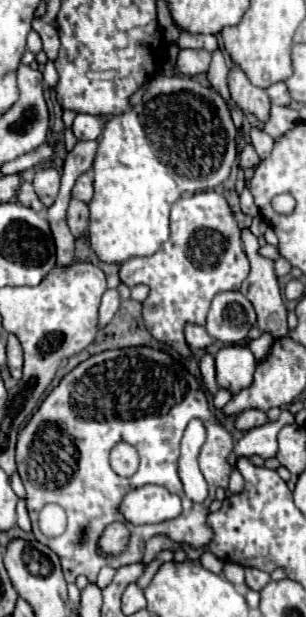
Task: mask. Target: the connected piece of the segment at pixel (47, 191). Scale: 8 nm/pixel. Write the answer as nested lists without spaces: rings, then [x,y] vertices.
[[[48,167],[48,169],[40,169],[36,171],[34,175],[34,189],[40,197],[40,201],[50,207],[52,201],[56,199],[56,193],[60,189],[60,173],[54,169],[54,167]]]

